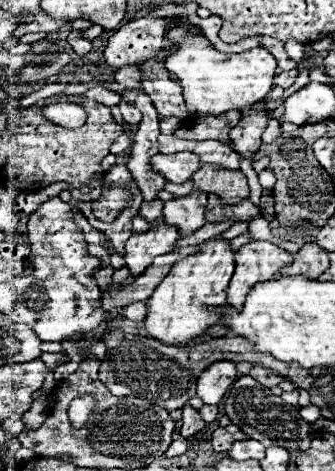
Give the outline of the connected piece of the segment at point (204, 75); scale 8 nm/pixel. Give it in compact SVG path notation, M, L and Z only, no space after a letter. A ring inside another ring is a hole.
M187 20L169 24L165 40L171 48L165 58L165 68L179 78L189 114L221 114L233 108L247 110L267 98L269 78L277 74L277 62L263 46L241 54L219 52L207 44L201 30Z

